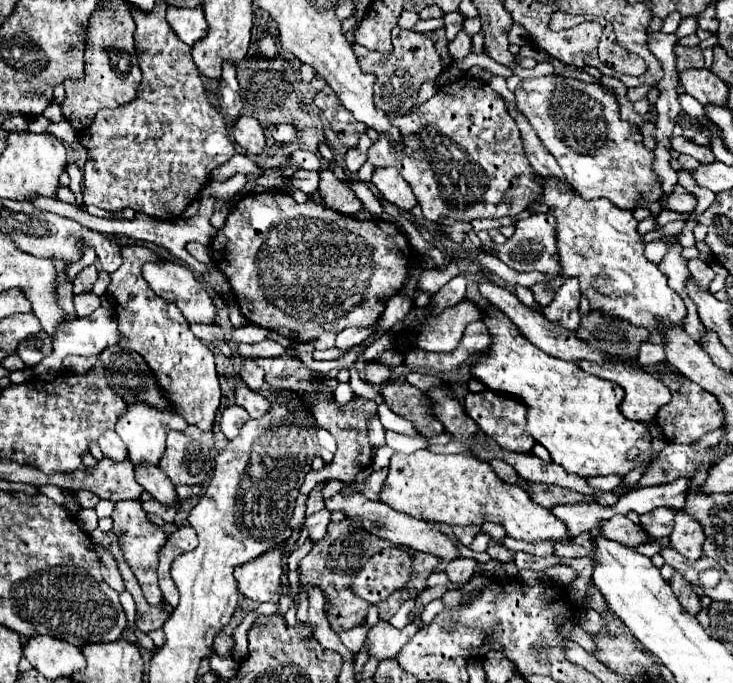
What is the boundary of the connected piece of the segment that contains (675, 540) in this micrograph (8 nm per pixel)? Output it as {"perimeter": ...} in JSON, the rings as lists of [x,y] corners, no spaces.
{"perimeter":[[[682,510],[674,518],[674,530],[670,534],[670,544],[674,544],[674,550],[684,554],[690,560],[696,560],[702,556],[702,542],[704,532],[700,530],[700,524],[696,524],[694,518],[688,518]]]}

